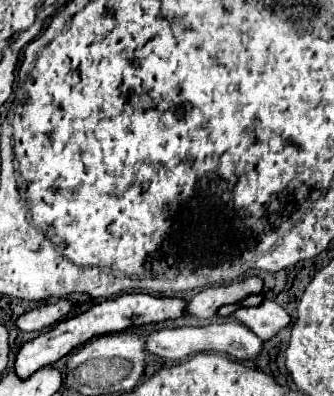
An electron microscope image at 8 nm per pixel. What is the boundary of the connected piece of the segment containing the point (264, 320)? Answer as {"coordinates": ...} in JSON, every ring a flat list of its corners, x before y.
{"coordinates":[[263,301,257,307,239,307,233,313,235,321,257,333,261,341,271,339,275,333,279,333,289,323,289,315,283,307,279,307,275,301]]}

